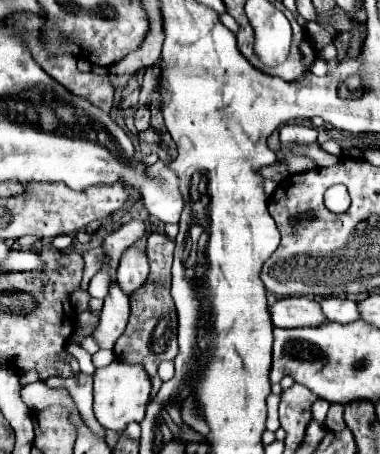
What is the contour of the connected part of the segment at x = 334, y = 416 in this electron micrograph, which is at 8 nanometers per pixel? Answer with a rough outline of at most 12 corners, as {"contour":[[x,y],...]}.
{"contour":[[330,405],[324,425],[336,431],[344,429],[340,405]]}

